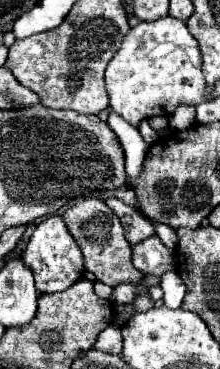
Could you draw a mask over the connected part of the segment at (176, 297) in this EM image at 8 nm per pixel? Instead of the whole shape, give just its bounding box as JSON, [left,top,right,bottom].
[160,272,186,308]

